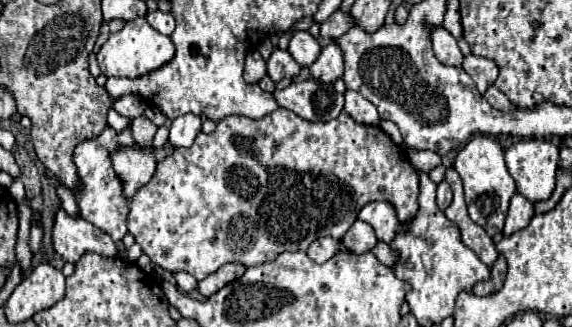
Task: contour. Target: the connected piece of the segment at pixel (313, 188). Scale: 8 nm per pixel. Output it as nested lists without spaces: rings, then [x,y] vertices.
[[[279,108],[261,120],[253,120],[247,116],[227,116],[225,120],[221,120],[217,124],[215,132],[211,132],[211,134],[201,132],[195,138],[193,146],[175,148],[175,152],[171,156],[167,156],[159,162],[153,180],[145,188],[141,188],[129,202],[129,232],[135,236],[135,240],[143,248],[143,254],[147,254],[153,264],[157,264],[169,272],[185,270],[185,272],[193,274],[197,280],[203,280],[205,276],[213,274],[217,268],[221,268],[227,262],[239,262],[249,268],[249,266],[257,266],[263,262],[271,262],[283,252],[291,252],[291,250],[305,252],[309,248],[309,244],[313,240],[317,240],[319,236],[331,236],[331,238],[339,240],[351,228],[351,224],[357,220],[359,210],[367,202],[385,200],[385,202],[393,204],[397,218],[403,226],[403,222],[409,222],[409,218],[413,218],[413,214],[417,212],[417,194],[419,194],[419,178],[417,178],[415,168],[407,160],[405,152],[399,146],[395,146],[381,128],[357,124],[345,110],[339,114],[337,120],[309,122],[309,120],[303,120],[301,116],[293,114],[291,110]]]

